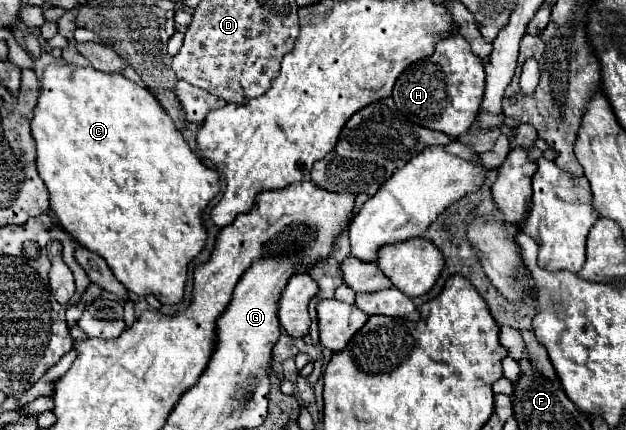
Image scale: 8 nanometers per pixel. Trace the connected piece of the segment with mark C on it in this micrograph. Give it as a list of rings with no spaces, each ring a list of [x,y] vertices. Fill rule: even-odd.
[[[50,64],[42,72],[42,88],[38,92],[38,104],[34,108],[34,116],[28,118],[30,128],[32,128],[32,138],[36,142],[36,168],[40,178],[44,180],[48,194],[50,194],[50,212],[58,218],[58,224],[84,248],[90,252],[100,254],[114,276],[134,294],[146,296],[154,294],[158,296],[160,302],[164,304],[176,304],[184,296],[184,284],[186,284],[186,274],[188,274],[188,262],[204,248],[206,242],[206,230],[202,226],[202,212],[208,206],[208,202],[220,192],[220,182],[218,182],[218,172],[206,168],[198,156],[188,148],[184,142],[182,134],[176,130],[172,118],[162,110],[158,100],[140,84],[124,78],[122,74],[106,74],[106,72],[96,72],[94,68],[88,66],[76,66],[76,64]]]

